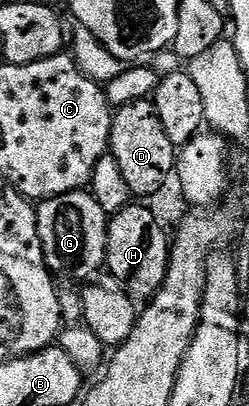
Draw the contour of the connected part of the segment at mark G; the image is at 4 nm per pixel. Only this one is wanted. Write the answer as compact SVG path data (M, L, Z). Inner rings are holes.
M72 190L69 194L46 198L39 203L36 211L38 236L42 240L44 263L53 275L65 274L79 284L88 284L105 269L109 217L102 204L84 190Z

